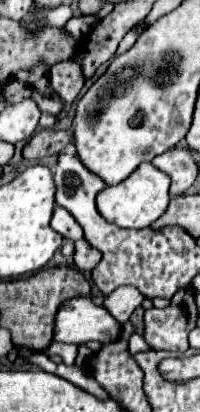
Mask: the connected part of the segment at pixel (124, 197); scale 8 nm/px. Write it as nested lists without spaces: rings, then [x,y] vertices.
[[[151,162],[139,164],[139,168],[123,180],[123,184],[113,184],[105,186],[103,192],[97,196],[97,208],[99,214],[121,228],[147,228],[151,226],[167,208],[171,196],[169,196],[169,176],[157,170]]]

